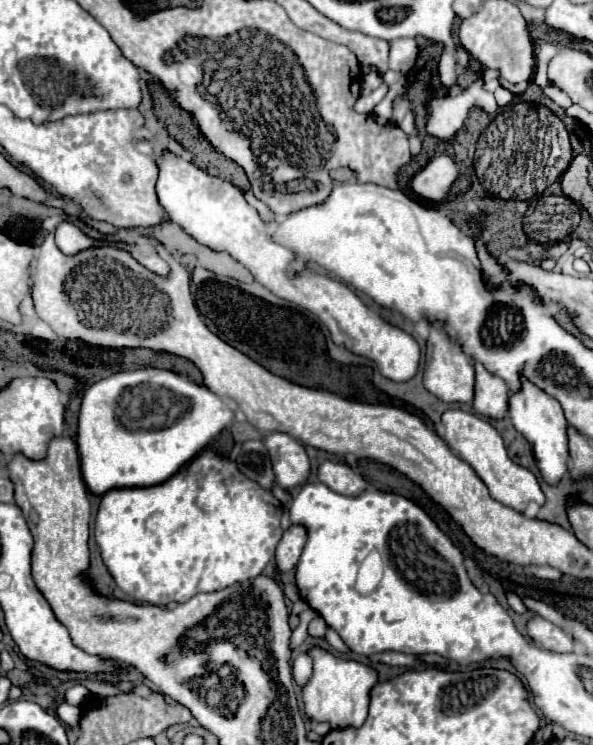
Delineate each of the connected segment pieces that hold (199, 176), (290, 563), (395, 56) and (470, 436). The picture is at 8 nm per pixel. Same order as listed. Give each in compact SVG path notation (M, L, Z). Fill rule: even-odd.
M165 154L159 162L157 196L167 216L175 224L183 226L183 230L195 240L213 250L229 252L235 260L239 260L253 272L259 284L269 288L275 296L295 302L297 306L313 312L329 328L331 338L337 346L343 346L357 356L369 358L371 362L375 362L379 372L393 382L407 382L419 372L421 352L417 340L367 308L347 284L325 274L317 274L307 266L303 266L301 270L293 270L291 262L295 260L295 254L291 254L287 246L271 242L267 224L261 220L259 212L245 200L243 192L237 186L209 176L189 160Z
M293 524L283 532L283 538L277 544L277 552L275 552L277 568L281 572L289 572L291 568L295 568L305 542L307 542L307 528L303 524Z
M399 38L391 42L389 68L397 72L409 72L417 58L417 44L413 38Z
M451 408L451 410L443 412L441 422L443 422L443 428L445 428L445 434L443 434L445 442L463 460L467 460L471 464L471 468L485 482L485 486L489 488L489 494L497 502L501 502L501 504L505 504L505 506L509 506L509 508L513 508L517 512L525 512L529 502L537 502L539 506L545 504L545 494L543 494L535 474L529 468L515 464L507 456L507 450L505 450L501 434L495 430L495 426L487 418L471 414L471 412L465 412L461 408Z

